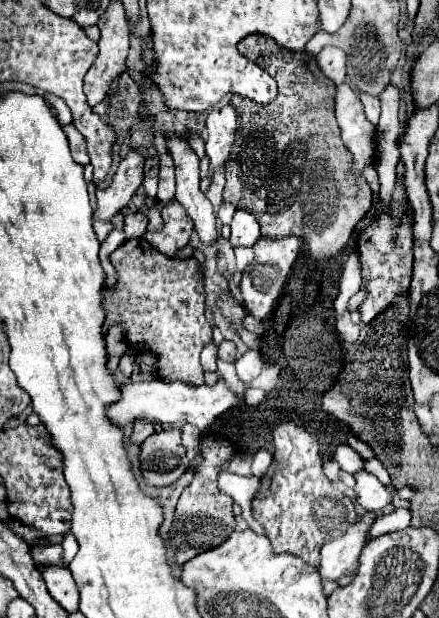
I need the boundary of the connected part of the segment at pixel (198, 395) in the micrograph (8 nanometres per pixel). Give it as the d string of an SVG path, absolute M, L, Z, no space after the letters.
M152 379L152 381L144 381L144 383L128 383L122 387L122 399L114 405L110 405L108 413L110 419L120 425L126 427L130 423L134 423L138 417L146 417L152 419L156 423L162 425L174 425L174 423L192 423L196 425L202 433L208 433L210 425L214 423L214 419L218 415L222 415L224 411L236 407L240 401L238 393L234 393L232 389L228 389L224 379L218 379L214 385L190 385L184 381L162 381L162 379Z

